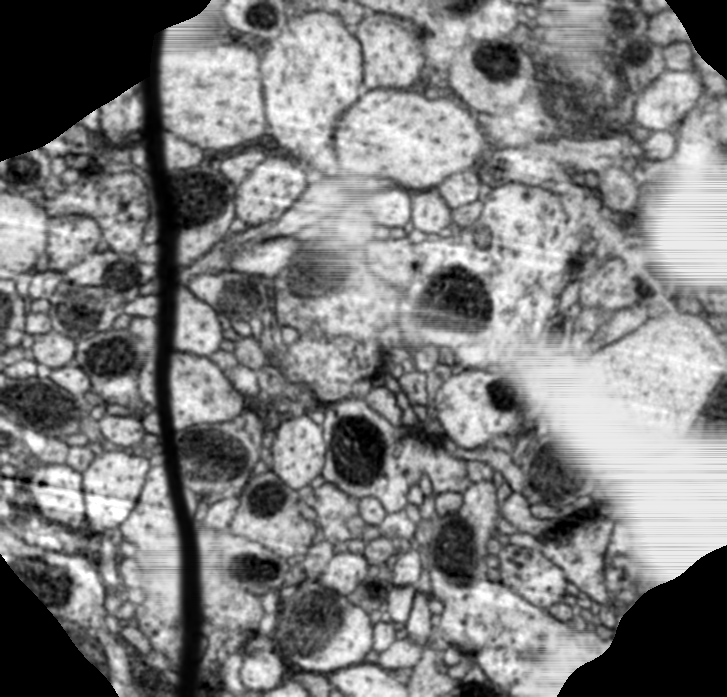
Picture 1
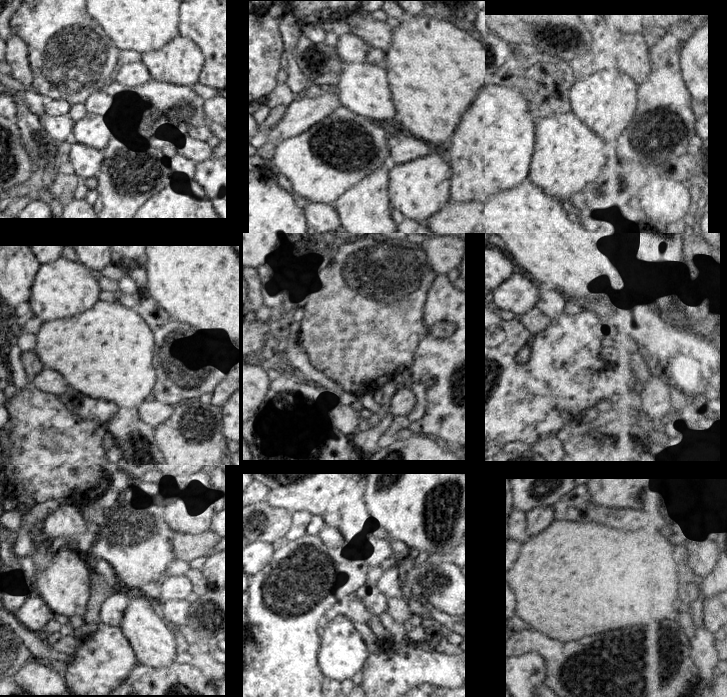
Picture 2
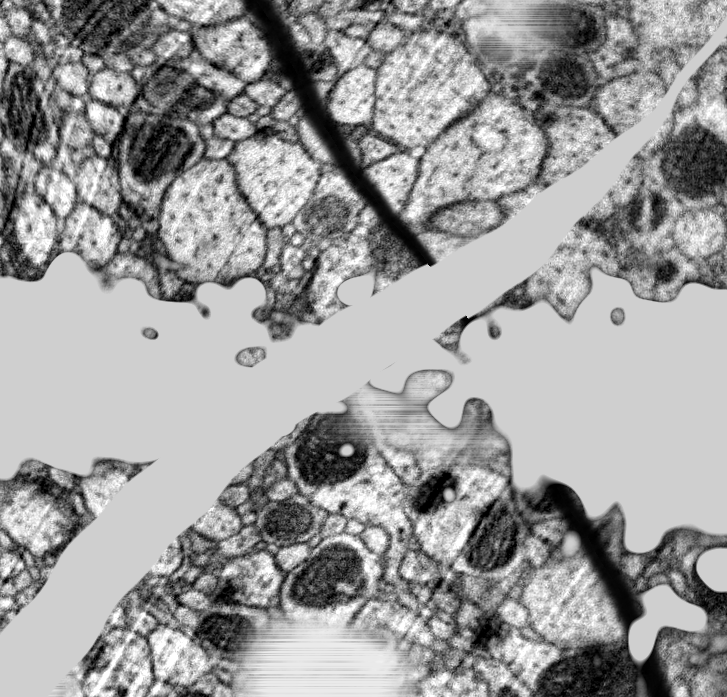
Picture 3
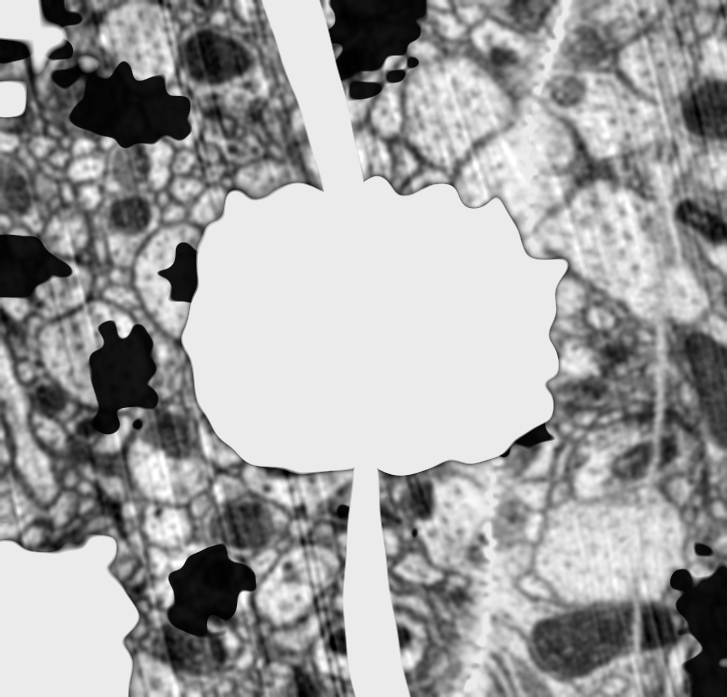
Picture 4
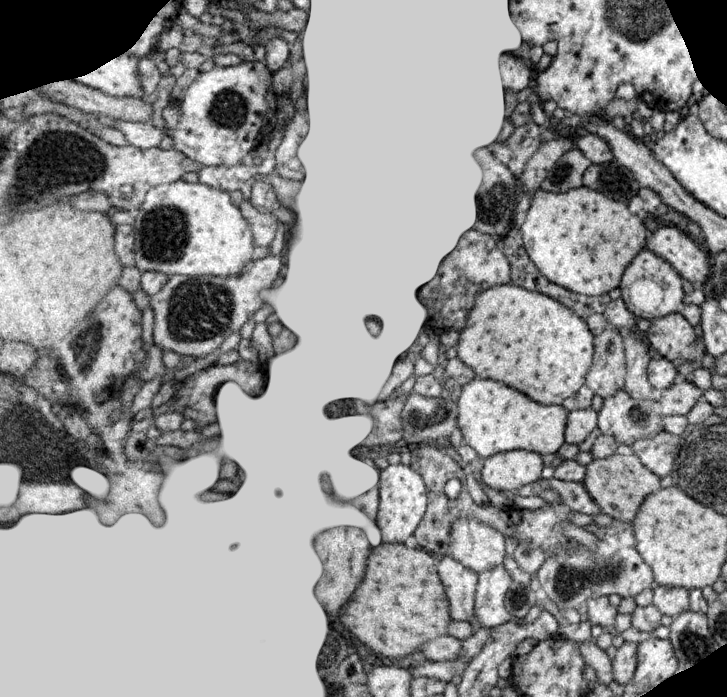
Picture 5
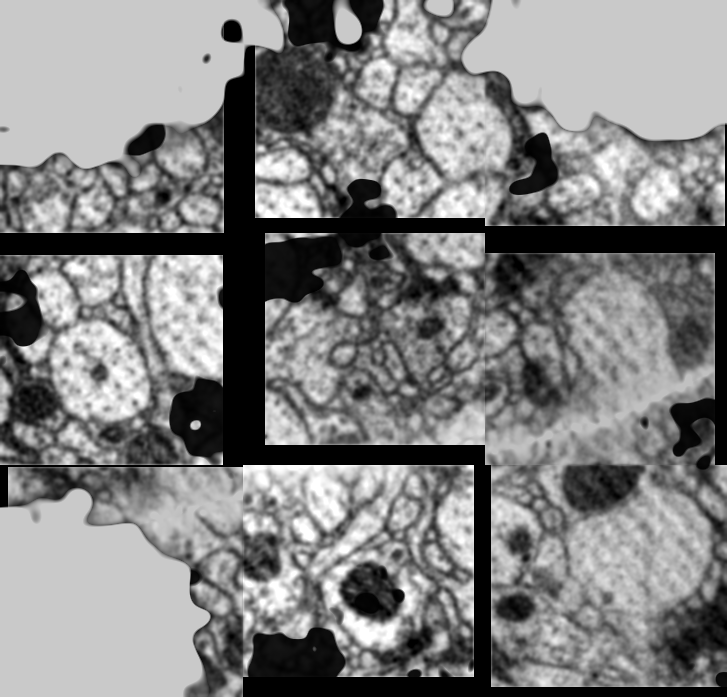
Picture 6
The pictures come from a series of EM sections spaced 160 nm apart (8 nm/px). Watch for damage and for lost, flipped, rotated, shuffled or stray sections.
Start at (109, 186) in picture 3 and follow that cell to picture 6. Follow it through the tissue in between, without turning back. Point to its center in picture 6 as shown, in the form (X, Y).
(45, 208)

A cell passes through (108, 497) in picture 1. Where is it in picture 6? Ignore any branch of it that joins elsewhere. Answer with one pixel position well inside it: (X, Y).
(52, 296)

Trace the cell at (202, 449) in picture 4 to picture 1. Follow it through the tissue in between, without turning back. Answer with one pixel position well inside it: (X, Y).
(300, 450)

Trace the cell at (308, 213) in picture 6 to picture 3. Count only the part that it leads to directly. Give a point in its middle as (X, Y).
(278, 179)

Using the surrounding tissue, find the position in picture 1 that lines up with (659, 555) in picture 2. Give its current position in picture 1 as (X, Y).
(691, 319)

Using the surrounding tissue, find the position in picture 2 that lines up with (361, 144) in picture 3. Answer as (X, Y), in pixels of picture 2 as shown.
(389, 146)

